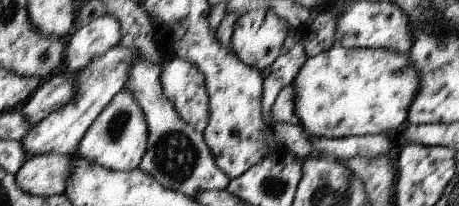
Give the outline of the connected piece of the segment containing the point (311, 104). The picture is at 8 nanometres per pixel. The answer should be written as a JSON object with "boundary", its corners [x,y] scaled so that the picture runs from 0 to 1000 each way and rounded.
{"boundary":[[[732,209],[717,248],[706,252],[671,282],[662,320],[651,340],[649,369],[636,413],[643,422],[643,539],[656,612],[664,626],[669,650],[680,660],[706,670],[749,670],[760,660],[793,660],[841,650],[852,655],[858,636],[876,607],[891,568],[891,534],[898,500],[904,490],[906,461],[915,437],[915,374],[908,330],[893,291],[891,257],[876,262],[856,243],[834,233],[754,233],[743,214]]]}

